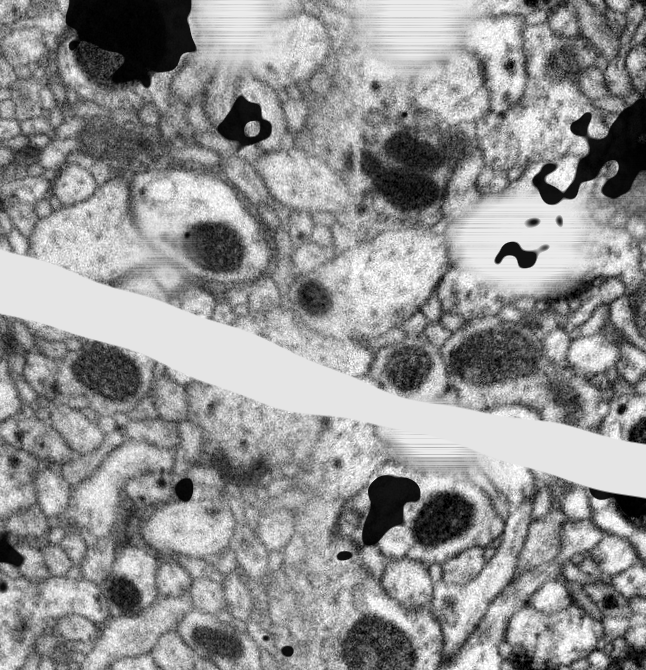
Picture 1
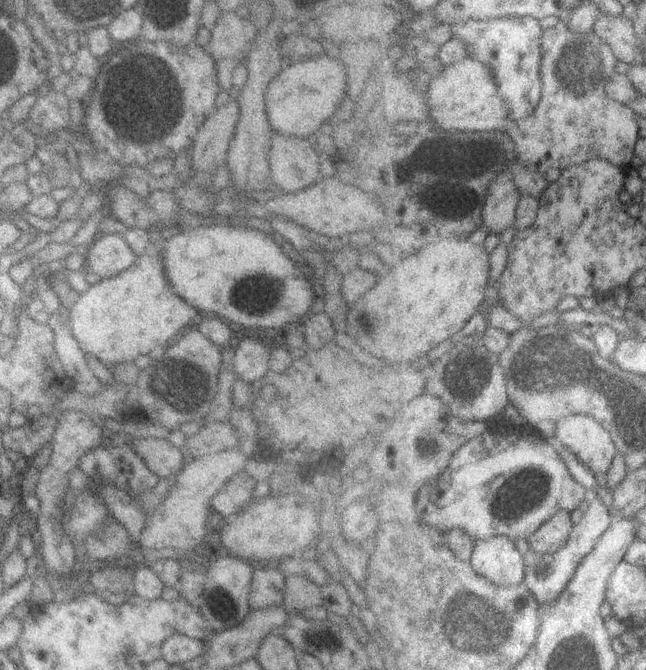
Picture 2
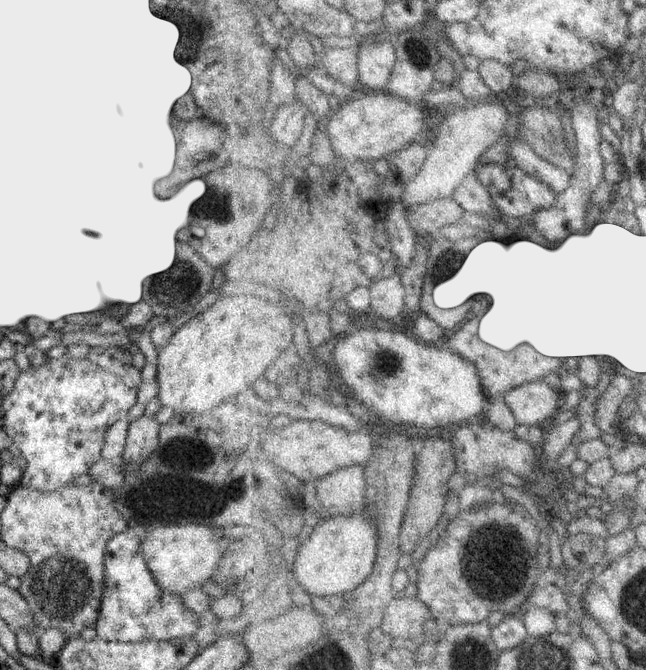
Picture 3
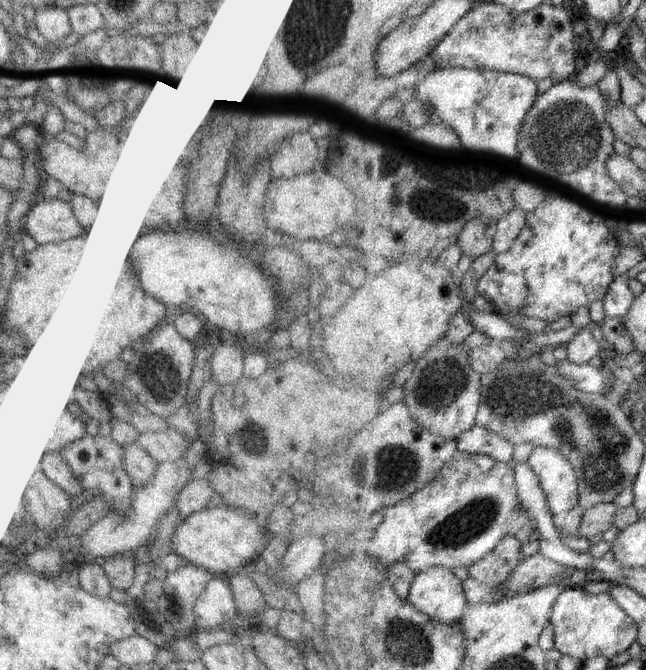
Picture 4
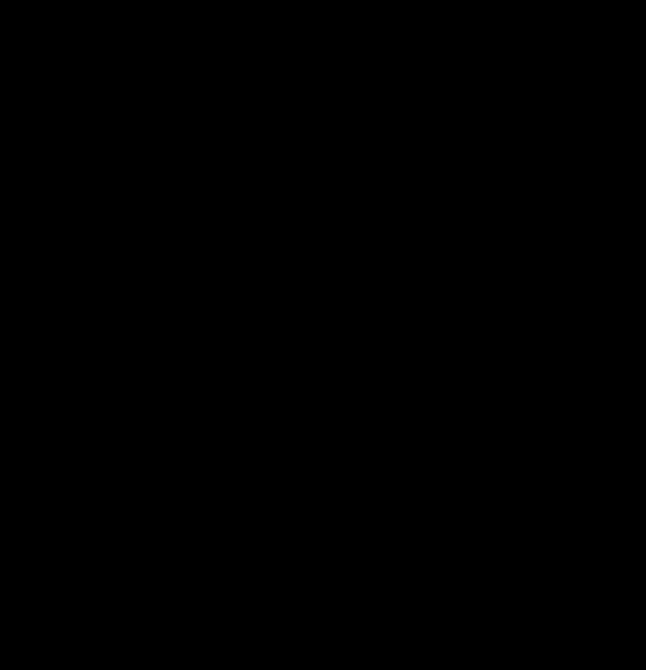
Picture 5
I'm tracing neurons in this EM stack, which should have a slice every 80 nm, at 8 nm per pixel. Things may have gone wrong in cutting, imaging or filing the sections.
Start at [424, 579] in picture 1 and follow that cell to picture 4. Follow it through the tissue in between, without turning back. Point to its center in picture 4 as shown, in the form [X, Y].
[437, 591]

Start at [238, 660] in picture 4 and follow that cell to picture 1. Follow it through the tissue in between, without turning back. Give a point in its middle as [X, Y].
[171, 654]

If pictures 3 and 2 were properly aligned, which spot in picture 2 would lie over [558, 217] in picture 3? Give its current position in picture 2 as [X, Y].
[84, 443]

